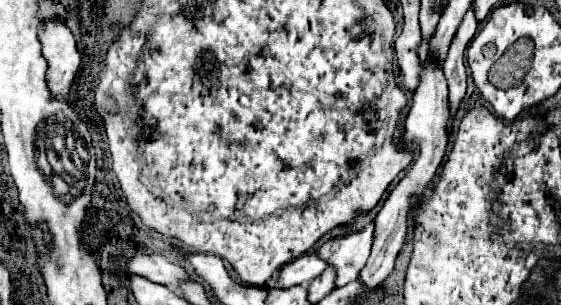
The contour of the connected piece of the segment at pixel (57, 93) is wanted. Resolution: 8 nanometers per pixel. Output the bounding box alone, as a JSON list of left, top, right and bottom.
[40,21,80,99]

